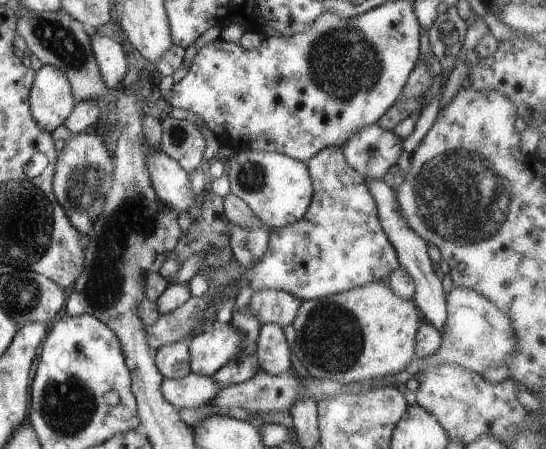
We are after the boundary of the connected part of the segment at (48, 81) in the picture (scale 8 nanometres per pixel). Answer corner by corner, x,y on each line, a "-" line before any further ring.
42,65
35,72
30,91
30,110
34,120
45,131
51,132
64,124
76,103
72,94
71,84
65,72
54,65

